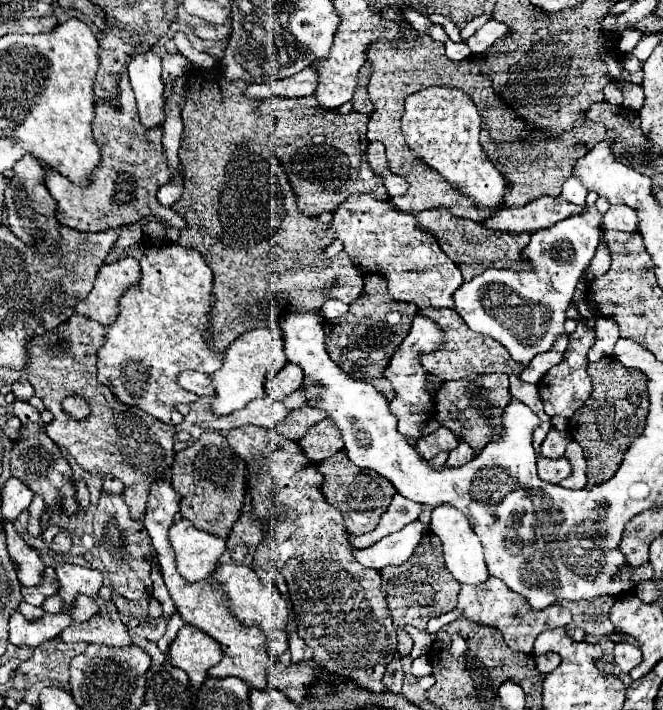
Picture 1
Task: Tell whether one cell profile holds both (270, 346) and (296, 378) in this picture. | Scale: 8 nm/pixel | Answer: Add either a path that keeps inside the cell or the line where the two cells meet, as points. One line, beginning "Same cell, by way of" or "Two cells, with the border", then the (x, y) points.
Two cells, with the border (265, 396), (264, 382), (266, 378), (269, 375), (275, 374), (276, 372), (278, 372), (278, 370), (281, 370), (286, 365), (287, 361)

